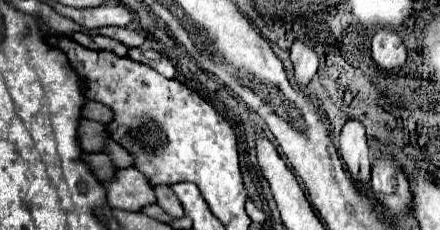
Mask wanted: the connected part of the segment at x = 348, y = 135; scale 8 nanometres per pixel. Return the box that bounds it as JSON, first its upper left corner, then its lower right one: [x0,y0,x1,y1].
[339,119,371,183]

